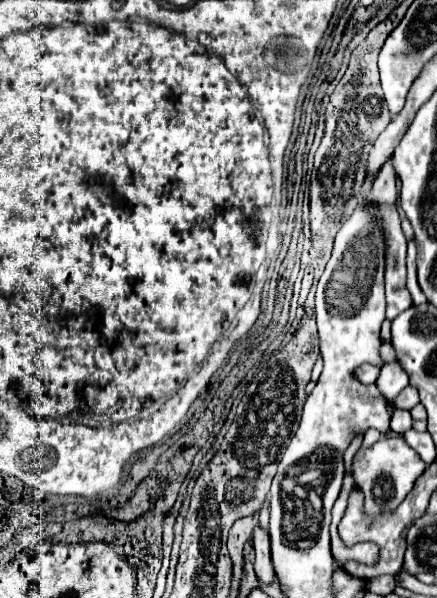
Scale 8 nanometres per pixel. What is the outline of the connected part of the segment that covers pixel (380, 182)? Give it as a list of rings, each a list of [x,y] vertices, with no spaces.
[[[388,160],[380,174],[374,180],[372,192],[368,196],[368,202],[372,204],[396,204],[398,192],[396,192],[396,172],[392,168],[392,160]]]

